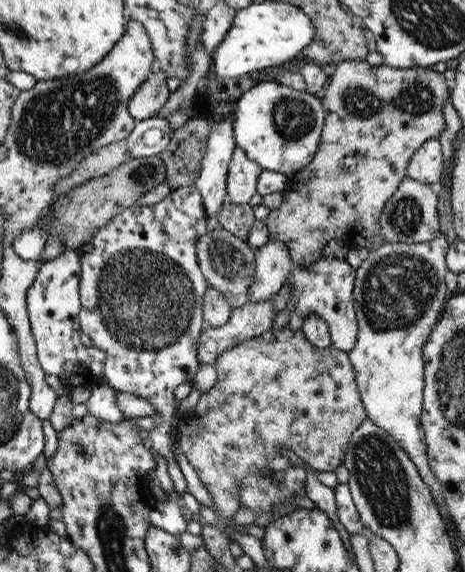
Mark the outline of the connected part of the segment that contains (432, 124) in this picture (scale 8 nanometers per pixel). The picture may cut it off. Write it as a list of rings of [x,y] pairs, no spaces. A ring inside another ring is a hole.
[[[345,60],[336,64],[330,84],[320,98],[322,105],[327,105],[327,129],[322,129],[323,145],[319,145],[308,166],[289,177],[288,187],[283,192],[285,199],[280,207],[269,211],[265,221],[270,239],[283,241],[294,263],[299,266],[315,263],[332,239],[369,250],[384,242],[380,224],[383,208],[406,180],[411,156],[426,141],[441,138],[445,129],[442,109],[449,99],[449,87],[445,76],[433,71],[433,67],[401,69],[385,63],[372,66],[366,60]]]

